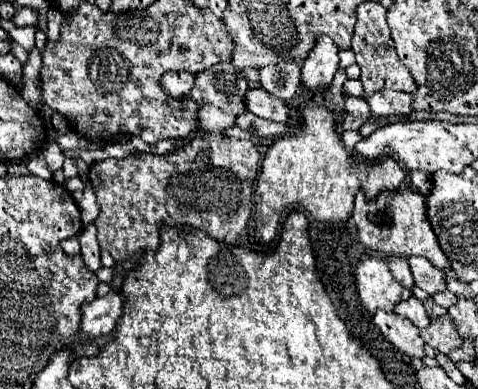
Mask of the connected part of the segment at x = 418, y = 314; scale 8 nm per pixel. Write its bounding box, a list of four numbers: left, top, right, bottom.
[394,295,430,329]

